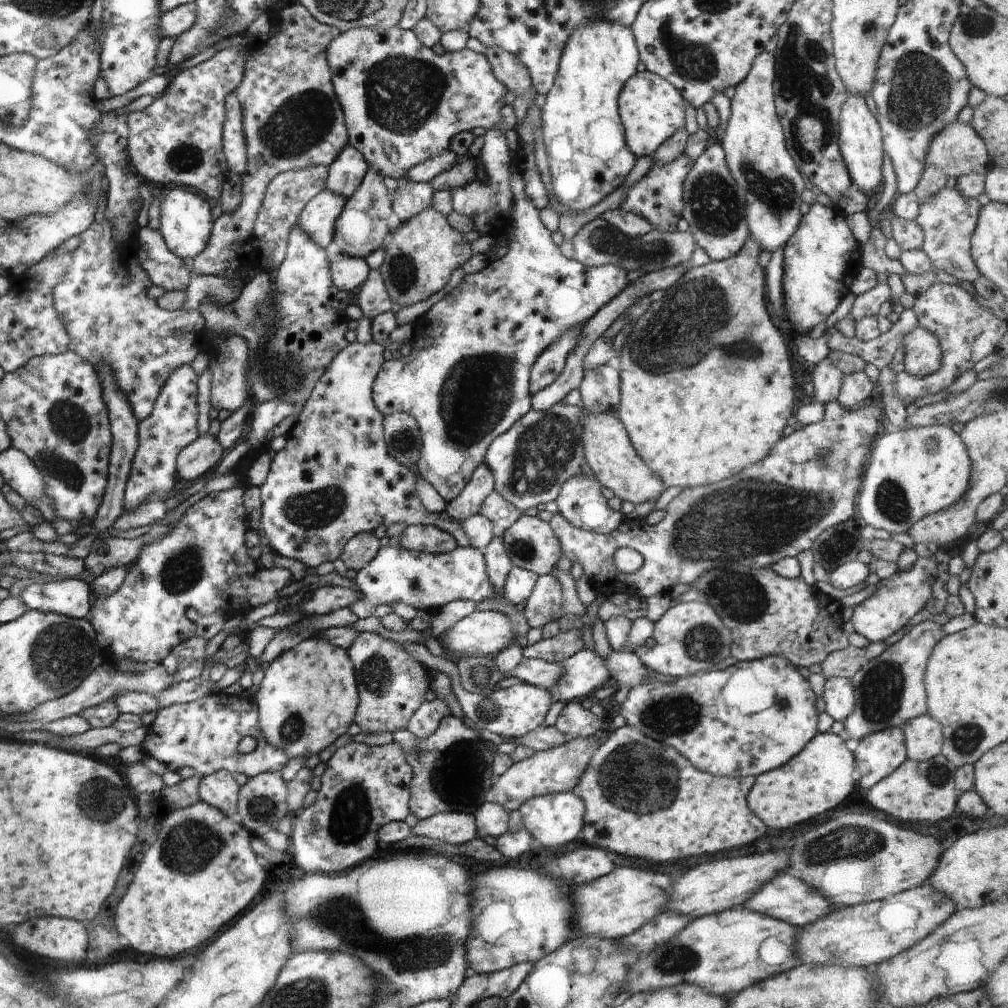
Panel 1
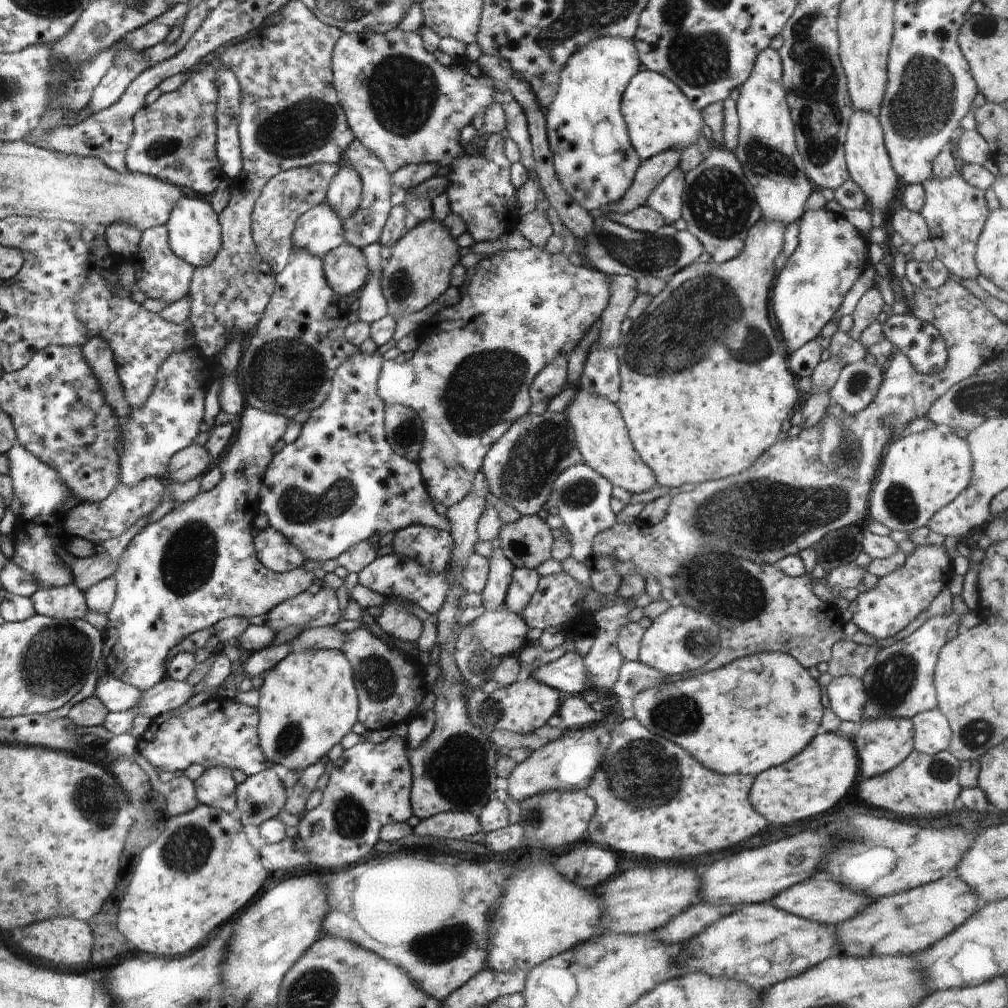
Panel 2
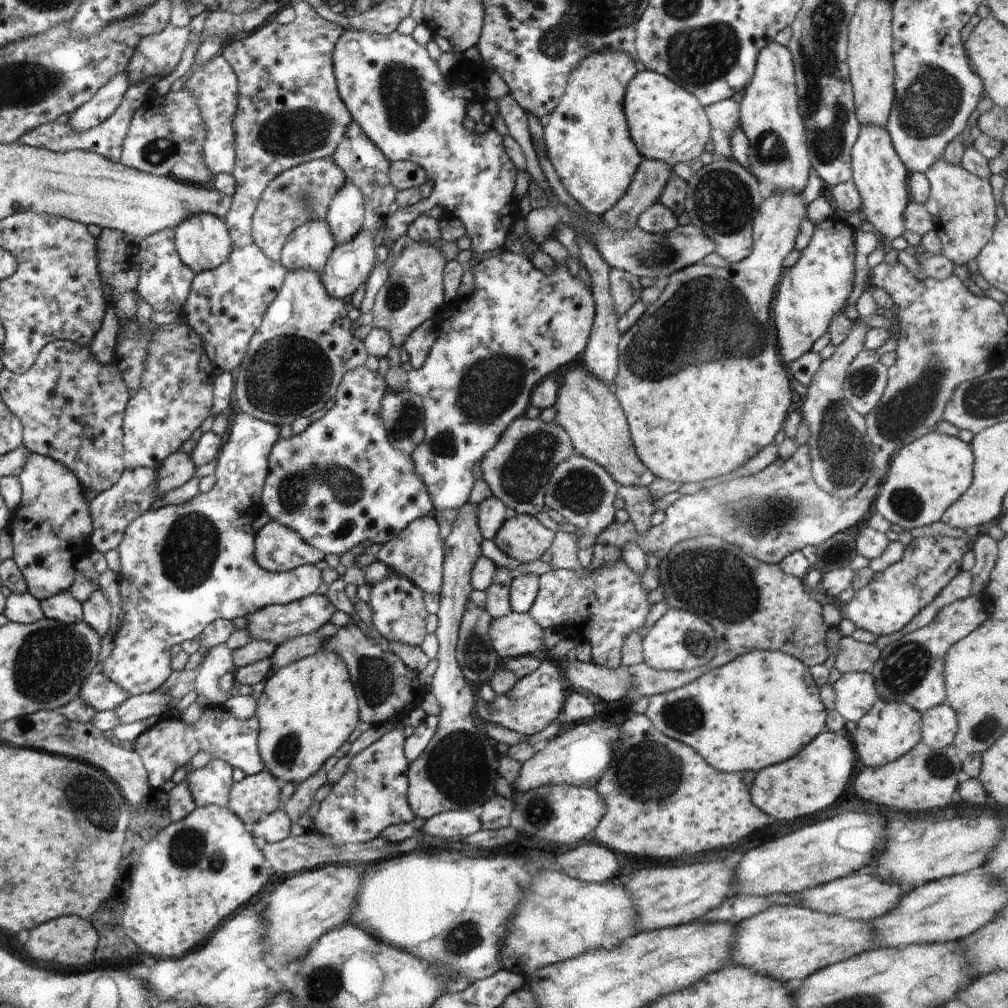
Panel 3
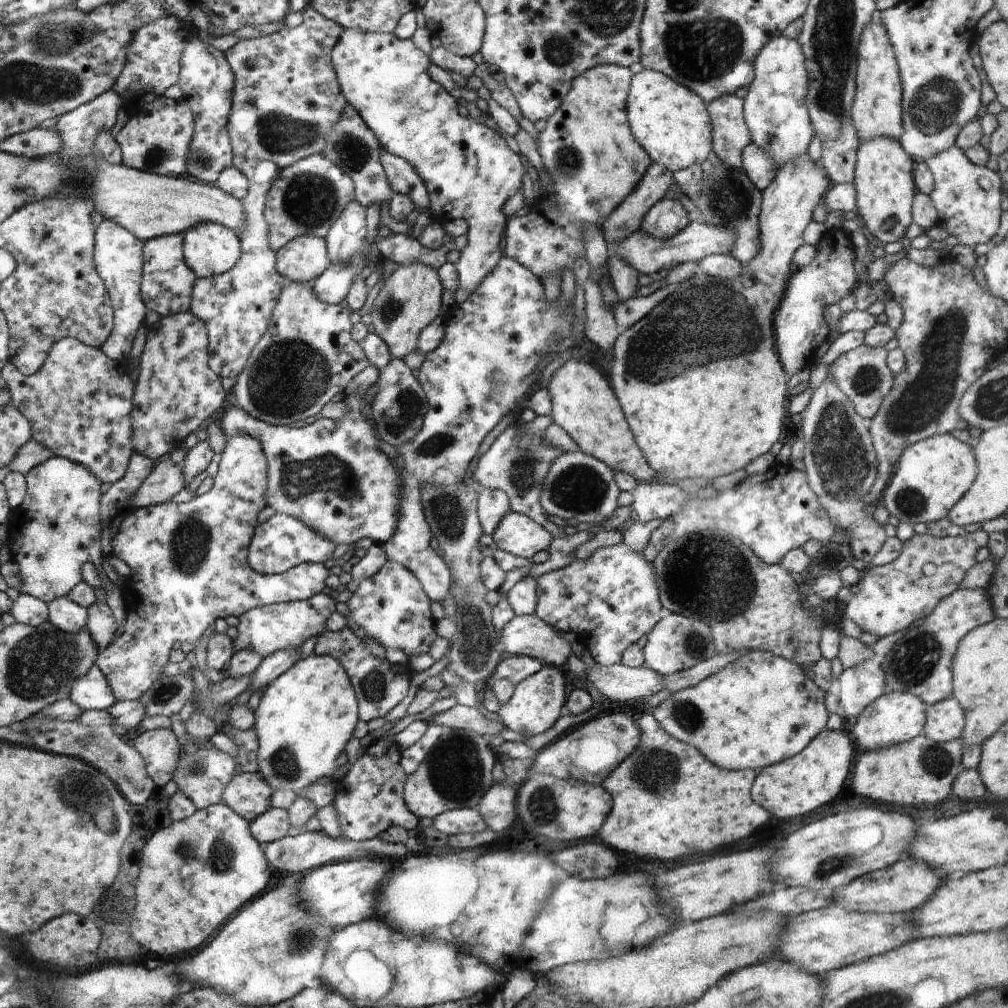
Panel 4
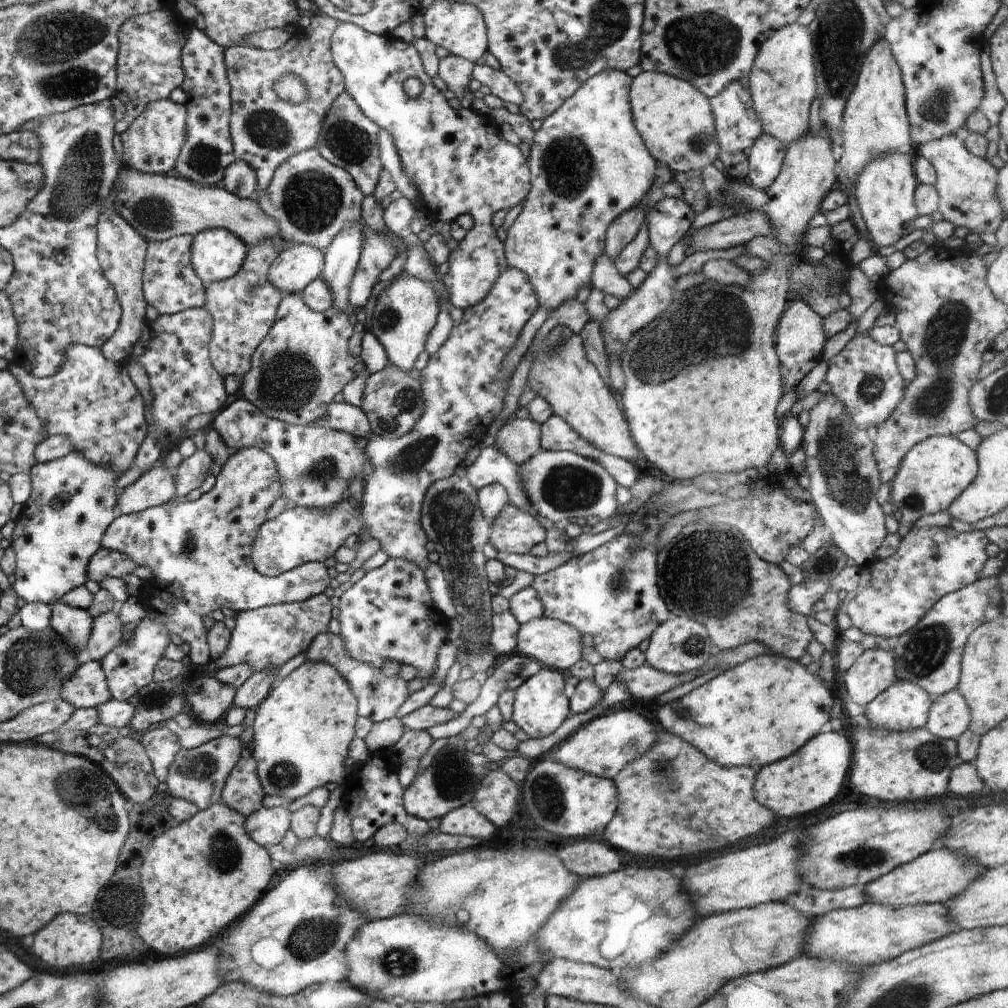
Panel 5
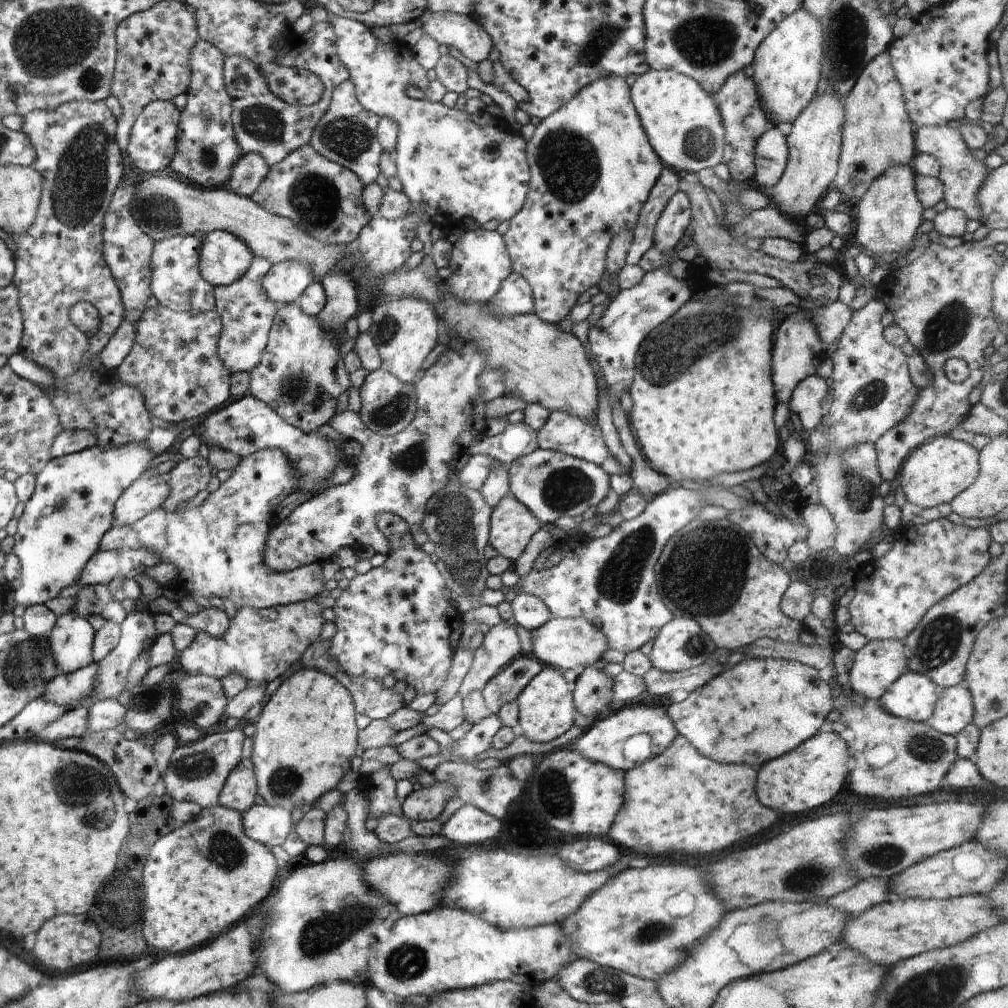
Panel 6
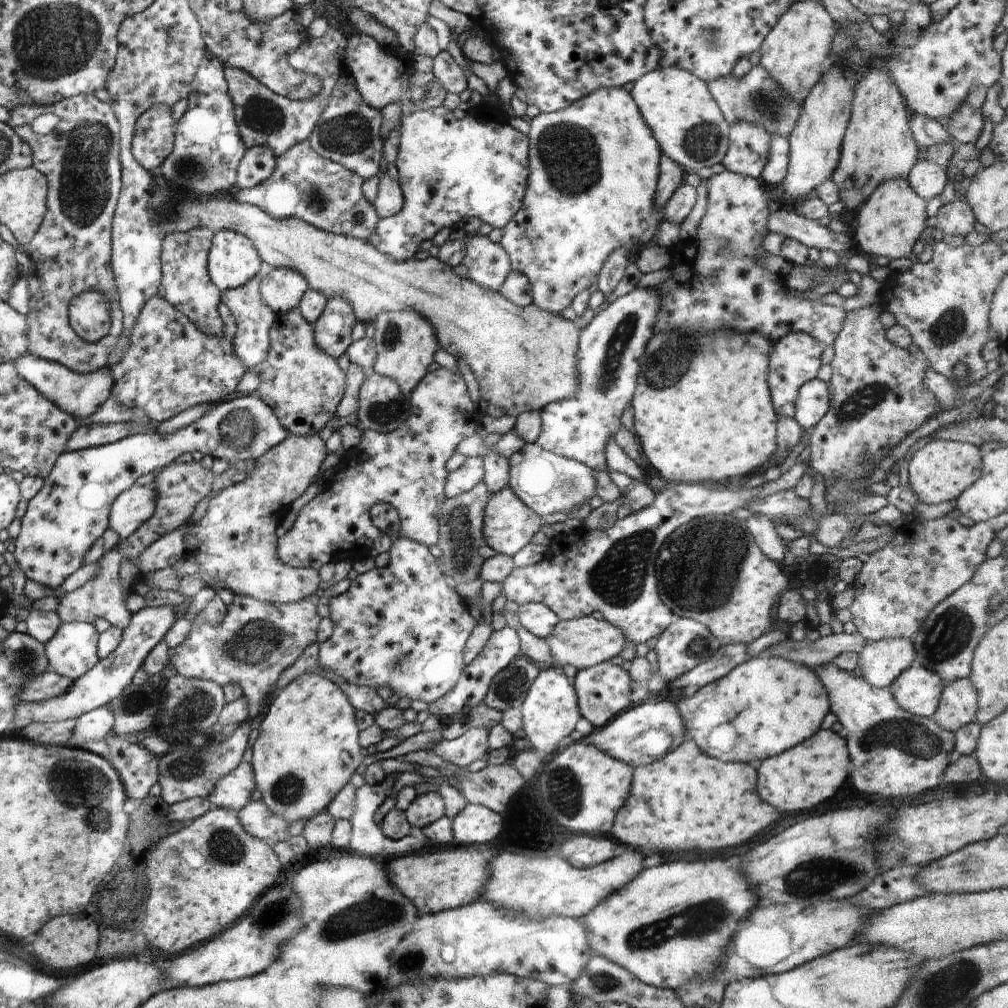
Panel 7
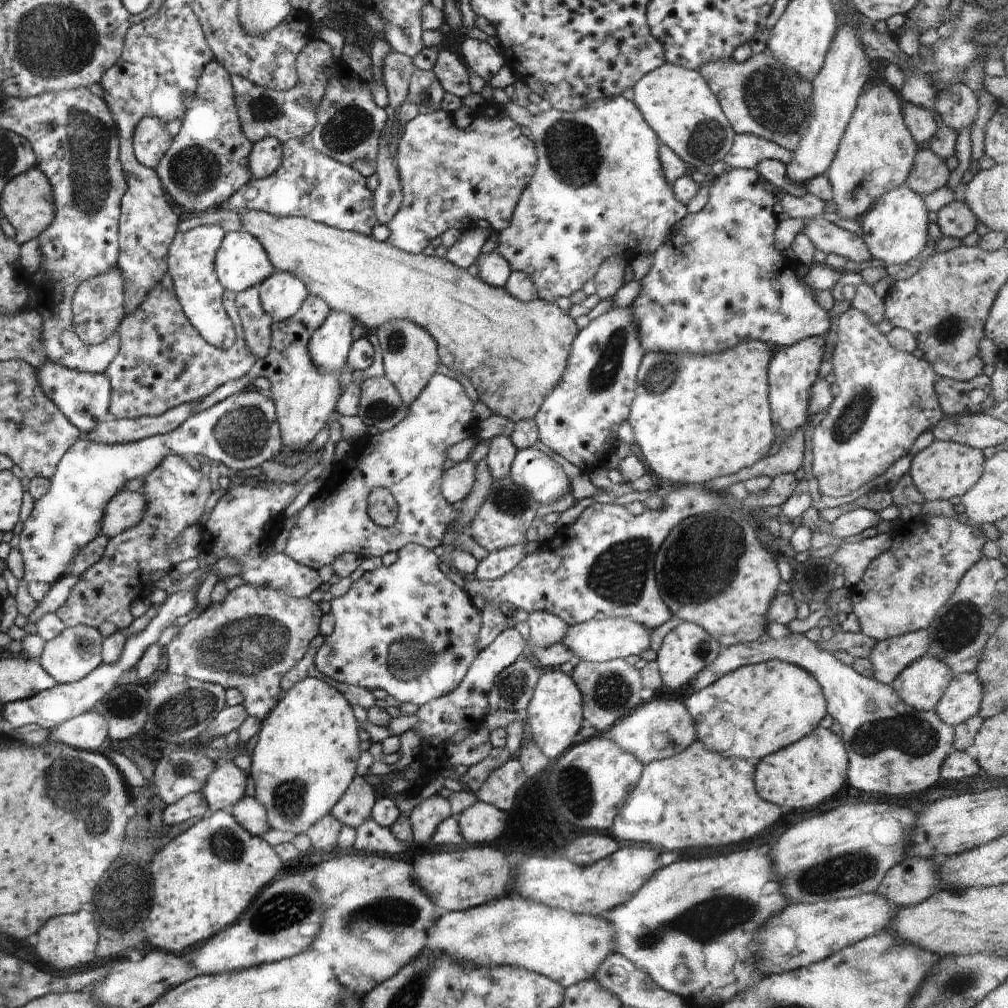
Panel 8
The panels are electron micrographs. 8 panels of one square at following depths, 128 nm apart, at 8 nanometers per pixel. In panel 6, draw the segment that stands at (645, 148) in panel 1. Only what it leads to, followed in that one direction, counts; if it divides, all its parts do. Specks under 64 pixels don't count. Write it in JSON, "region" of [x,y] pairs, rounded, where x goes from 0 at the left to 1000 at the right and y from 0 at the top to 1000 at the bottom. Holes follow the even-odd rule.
{"region":[[[644,68],[634,74],[626,85],[626,99],[629,103],[635,124],[641,133],[643,142],[659,165],[669,171],[692,172],[717,161],[719,132],[708,95],[702,94],[687,77],[660,68],[657,70]]]}

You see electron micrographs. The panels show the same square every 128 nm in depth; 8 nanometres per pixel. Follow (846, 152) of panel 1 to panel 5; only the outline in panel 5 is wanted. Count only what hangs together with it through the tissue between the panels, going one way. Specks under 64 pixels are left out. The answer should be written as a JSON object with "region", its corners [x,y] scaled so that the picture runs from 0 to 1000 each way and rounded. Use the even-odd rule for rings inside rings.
{"region":[[[875,153],[859,163],[855,173],[851,174],[847,185],[848,194],[859,221],[861,237],[868,247],[885,244],[905,230],[905,220],[912,214],[908,202],[908,188],[912,181],[906,162],[906,158],[899,153]]]}

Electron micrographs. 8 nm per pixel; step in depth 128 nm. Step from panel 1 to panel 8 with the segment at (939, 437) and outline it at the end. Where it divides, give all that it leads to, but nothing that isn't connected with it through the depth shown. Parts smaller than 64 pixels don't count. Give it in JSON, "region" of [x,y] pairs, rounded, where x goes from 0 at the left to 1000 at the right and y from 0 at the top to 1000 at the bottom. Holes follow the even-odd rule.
{"region":[[[929,436],[918,446],[907,452],[902,472],[918,497],[941,497],[947,492],[954,493],[970,479],[976,469],[977,456],[971,445]]]}

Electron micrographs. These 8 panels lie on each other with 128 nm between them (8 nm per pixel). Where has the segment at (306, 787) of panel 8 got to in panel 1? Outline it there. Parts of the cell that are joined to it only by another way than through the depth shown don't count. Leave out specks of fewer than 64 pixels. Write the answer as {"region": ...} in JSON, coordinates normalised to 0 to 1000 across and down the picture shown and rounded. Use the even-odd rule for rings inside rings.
{"region":[[[316,631],[297,637],[262,662],[262,673],[254,688],[256,716],[266,738],[280,744],[288,752],[303,752],[315,748],[345,726],[351,717],[356,688],[351,662],[345,646],[335,643]]]}

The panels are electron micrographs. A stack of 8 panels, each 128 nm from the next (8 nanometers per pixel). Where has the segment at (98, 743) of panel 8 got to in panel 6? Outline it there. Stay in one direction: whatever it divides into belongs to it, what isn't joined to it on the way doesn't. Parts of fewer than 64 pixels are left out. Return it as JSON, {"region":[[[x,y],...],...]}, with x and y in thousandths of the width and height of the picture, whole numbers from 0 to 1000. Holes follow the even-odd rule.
{"region":[[[102,693],[95,696],[88,703],[86,725],[96,726],[99,724],[122,722],[126,702],[120,695]]]}

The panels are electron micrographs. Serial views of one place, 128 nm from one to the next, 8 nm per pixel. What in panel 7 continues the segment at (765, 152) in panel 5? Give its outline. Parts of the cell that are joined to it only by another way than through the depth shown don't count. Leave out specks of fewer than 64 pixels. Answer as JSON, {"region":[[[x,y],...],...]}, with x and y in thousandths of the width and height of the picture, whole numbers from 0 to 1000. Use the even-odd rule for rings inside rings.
{"region":[[[766,134],[763,142],[762,156],[757,171],[756,180],[759,183],[775,183],[783,165],[783,139],[775,134]]]}

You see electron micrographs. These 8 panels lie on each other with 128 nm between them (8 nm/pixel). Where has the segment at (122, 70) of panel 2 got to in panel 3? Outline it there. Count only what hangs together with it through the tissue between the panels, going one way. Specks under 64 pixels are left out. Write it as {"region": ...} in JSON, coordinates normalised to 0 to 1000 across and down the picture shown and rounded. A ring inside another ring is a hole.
{"region":[[[121,72],[119,75],[113,75],[107,83],[104,83],[87,102],[77,110],[68,114],[65,124],[73,127],[75,131],[85,131],[89,127],[96,126],[116,110],[120,105],[119,99],[123,99],[123,91],[128,89],[128,75]]]}

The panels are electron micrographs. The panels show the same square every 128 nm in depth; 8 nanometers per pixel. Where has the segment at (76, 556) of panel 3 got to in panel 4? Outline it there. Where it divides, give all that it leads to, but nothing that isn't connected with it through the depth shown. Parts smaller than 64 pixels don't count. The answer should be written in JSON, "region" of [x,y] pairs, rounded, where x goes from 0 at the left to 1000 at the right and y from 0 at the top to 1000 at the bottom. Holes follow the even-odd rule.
{"region":[[[56,451],[29,466],[25,475],[26,494],[16,504],[16,512],[10,522],[12,556],[16,557],[19,563],[19,587],[49,598],[51,595],[66,591],[77,577],[85,575],[85,559],[90,558],[95,564],[101,561],[104,518],[100,495],[104,490],[100,488],[101,478],[84,461],[73,460],[73,457]]]}

